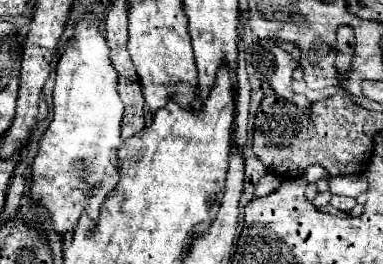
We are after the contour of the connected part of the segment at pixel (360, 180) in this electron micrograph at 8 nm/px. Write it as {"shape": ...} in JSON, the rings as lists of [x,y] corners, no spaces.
{"shape":[[[345,175],[345,177],[329,177],[329,191],[337,195],[357,197],[367,191],[365,175]]]}

